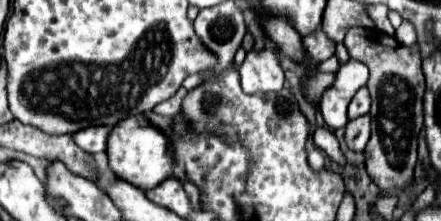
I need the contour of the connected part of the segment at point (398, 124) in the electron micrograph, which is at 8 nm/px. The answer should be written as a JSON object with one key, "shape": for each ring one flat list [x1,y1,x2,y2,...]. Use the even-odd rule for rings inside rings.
{"shape":[[350,28,344,44,350,58,360,60,370,68,366,86,372,96,372,136,364,150,368,172,382,190,404,186,412,180,416,164,416,138,424,124,424,74,420,68,420,48,418,44,400,46,394,38,362,28]]}

